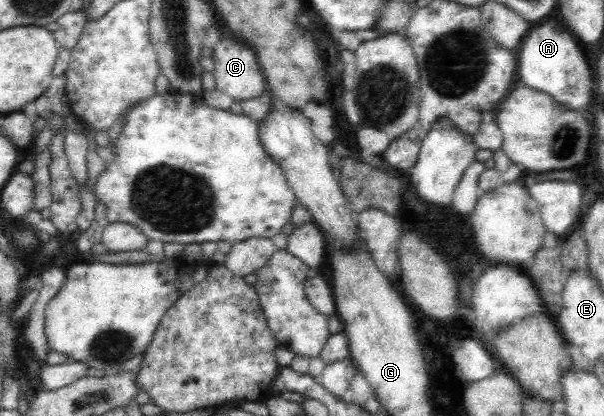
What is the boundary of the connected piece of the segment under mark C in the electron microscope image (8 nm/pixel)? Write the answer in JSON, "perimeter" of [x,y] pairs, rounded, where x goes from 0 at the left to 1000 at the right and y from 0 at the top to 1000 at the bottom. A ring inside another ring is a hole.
{"perimeter":[[[371,70],[364,77],[363,99],[354,120],[351,142],[356,151],[358,214],[397,245],[442,224],[440,188],[434,183],[435,173],[424,144],[422,120],[412,115],[409,106],[396,101],[396,96],[389,96]]]}

